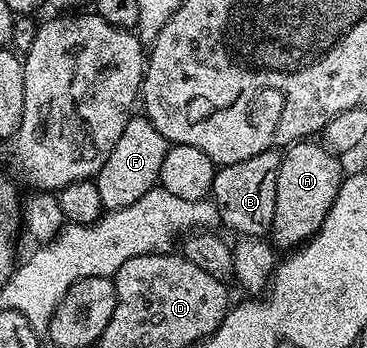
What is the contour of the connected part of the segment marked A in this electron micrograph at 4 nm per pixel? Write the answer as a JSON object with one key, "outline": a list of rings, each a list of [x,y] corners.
{"outline":[[[317,141],[291,143],[284,148],[279,165],[279,177],[275,181],[275,217],[271,242],[274,248],[296,249],[310,239],[323,225],[327,213],[341,188],[342,160],[328,147]]]}

